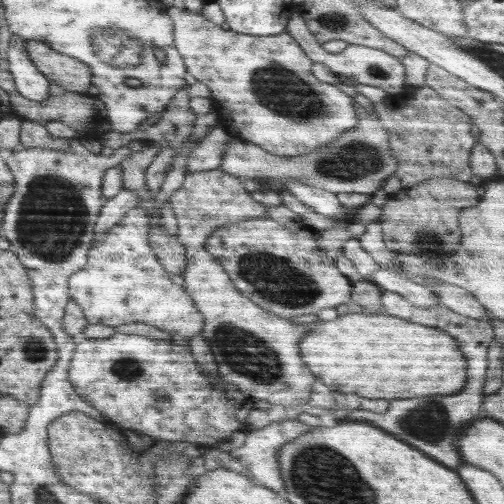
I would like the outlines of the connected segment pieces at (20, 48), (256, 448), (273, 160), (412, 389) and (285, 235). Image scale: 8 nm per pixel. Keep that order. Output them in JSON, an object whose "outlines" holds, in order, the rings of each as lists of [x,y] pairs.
{"outlines":[[[[20,35],[12,36],[9,42],[8,64],[20,94],[24,95],[28,100],[43,101],[45,98],[48,98],[51,82],[37,69],[37,66],[32,63],[32,60],[30,60],[27,48],[25,47],[28,39]]],[[[282,420],[278,423],[270,422],[268,426],[259,429],[250,429],[246,434],[246,439],[241,447],[233,447],[229,452],[239,465],[247,470],[250,476],[260,486],[272,489],[273,491],[284,490],[283,480],[280,478],[279,466],[277,463],[278,449],[287,442],[294,440],[298,436],[309,432],[311,426],[300,422],[300,420]]],[[[353,104],[353,107],[358,119],[356,126],[329,143],[320,145],[311,153],[300,156],[276,156],[257,144],[233,138],[228,143],[218,169],[244,180],[270,178],[286,182],[294,179],[334,194],[357,192],[372,195],[383,187],[387,178],[393,176],[399,160],[391,151],[389,134],[376,111],[368,112],[359,104]]],[[[344,314],[335,320],[319,320],[299,342],[300,358],[328,388],[342,394],[358,394],[364,398],[414,398],[432,394],[452,394],[466,386],[467,364],[463,352],[458,352],[457,340],[440,329],[384,314]]],[[[264,217],[227,224],[217,228],[216,232],[211,232],[203,247],[222,265],[236,290],[276,317],[292,319],[296,316],[318,315],[324,308],[332,308],[350,301],[353,282],[337,270],[334,261],[317,245],[316,230],[308,227],[306,232],[306,226],[302,230],[294,226],[290,232],[288,228],[276,226],[276,223]]]]}

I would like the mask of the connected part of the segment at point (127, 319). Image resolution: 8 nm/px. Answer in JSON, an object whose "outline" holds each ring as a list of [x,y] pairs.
{"outline":[[[130,209],[112,228],[92,244],[92,260],[76,276],[72,275],[72,296],[83,310],[89,324],[108,327],[122,324],[142,323],[166,332],[178,333],[190,338],[204,329],[204,317],[200,315],[190,295],[182,286],[170,280],[168,272],[160,265],[158,257],[148,244],[149,217],[148,211]]]}

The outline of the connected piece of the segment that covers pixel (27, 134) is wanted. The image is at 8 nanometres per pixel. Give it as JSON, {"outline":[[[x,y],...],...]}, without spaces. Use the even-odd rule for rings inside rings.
{"outline":[[[23,120],[22,130],[19,132],[20,147],[41,148],[52,150],[66,150],[71,146],[72,138],[54,137],[46,131],[46,127],[36,121]]]}

